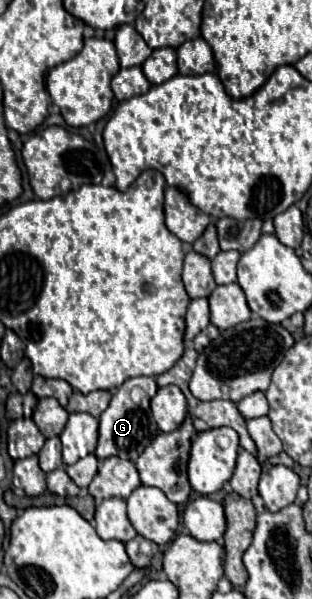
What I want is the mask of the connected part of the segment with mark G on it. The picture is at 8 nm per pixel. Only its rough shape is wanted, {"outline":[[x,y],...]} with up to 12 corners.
{"outline":[[127,378],[99,416],[95,456],[135,462],[159,432],[155,378]]}

